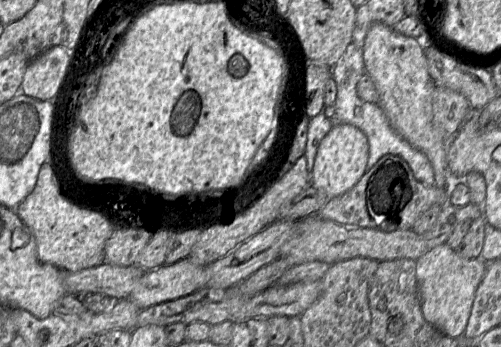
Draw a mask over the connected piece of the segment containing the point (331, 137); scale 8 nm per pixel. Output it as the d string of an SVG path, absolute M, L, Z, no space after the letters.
M333 124L330 131L319 144L312 171L311 183L323 191L328 196L328 199L338 197L352 189L367 172L368 157L369 142L363 131L351 124Z

